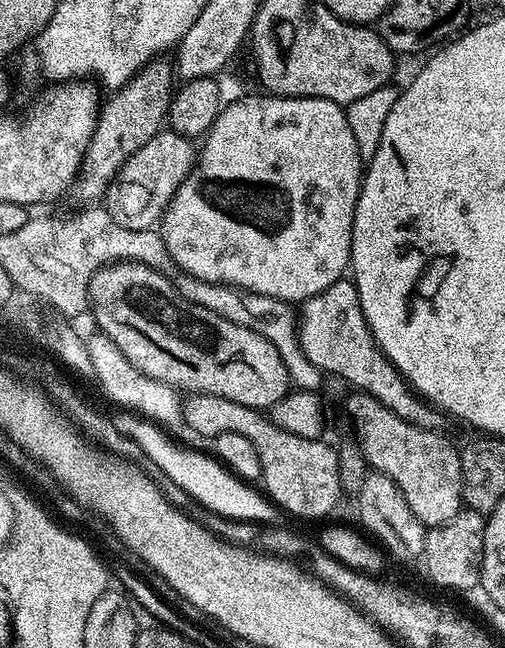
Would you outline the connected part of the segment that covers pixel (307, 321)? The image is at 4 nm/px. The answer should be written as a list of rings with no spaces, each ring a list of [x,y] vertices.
[[[351,279],[334,282],[326,286],[322,294],[314,294],[303,301],[298,308],[298,331],[306,358],[310,358],[310,362],[314,362],[314,366],[318,366],[321,372],[353,384],[353,389],[374,397],[382,402],[382,406],[398,414],[398,418],[414,426],[443,429],[445,417],[413,392],[403,374],[389,362],[384,351],[376,344],[374,334],[362,314],[360,295]]]

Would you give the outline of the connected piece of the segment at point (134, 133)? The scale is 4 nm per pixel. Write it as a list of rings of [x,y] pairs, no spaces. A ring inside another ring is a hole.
[[[157,58],[147,64],[129,84],[111,95],[113,98],[109,104],[107,101],[101,107],[94,138],[90,140],[90,146],[84,155],[80,175],[70,189],[70,196],[80,206],[99,205],[107,197],[108,187],[112,185],[124,163],[165,127],[168,107],[172,105],[174,95],[174,64],[171,59],[164,59],[168,58]]]

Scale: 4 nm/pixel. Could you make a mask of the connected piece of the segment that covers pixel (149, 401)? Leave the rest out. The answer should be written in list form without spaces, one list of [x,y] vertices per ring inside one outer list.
[[[96,334],[96,337],[87,341],[87,345],[96,371],[95,379],[104,383],[105,394],[118,404],[116,406],[168,430],[172,430],[176,423],[181,423],[182,396],[177,389],[171,388],[166,382],[151,380],[146,374],[142,374],[108,336]]]

